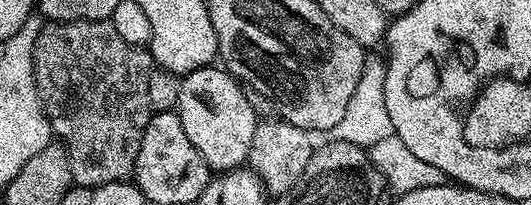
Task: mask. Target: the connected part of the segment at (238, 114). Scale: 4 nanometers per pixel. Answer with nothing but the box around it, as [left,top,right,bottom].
[177,64,257,171]

